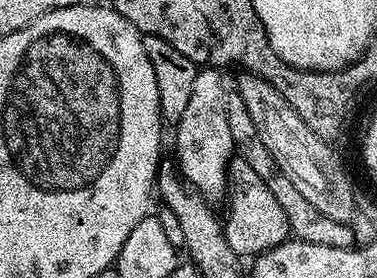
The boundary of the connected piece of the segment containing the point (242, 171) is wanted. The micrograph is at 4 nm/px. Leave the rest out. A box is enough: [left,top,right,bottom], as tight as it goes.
[223,155,289,259]

